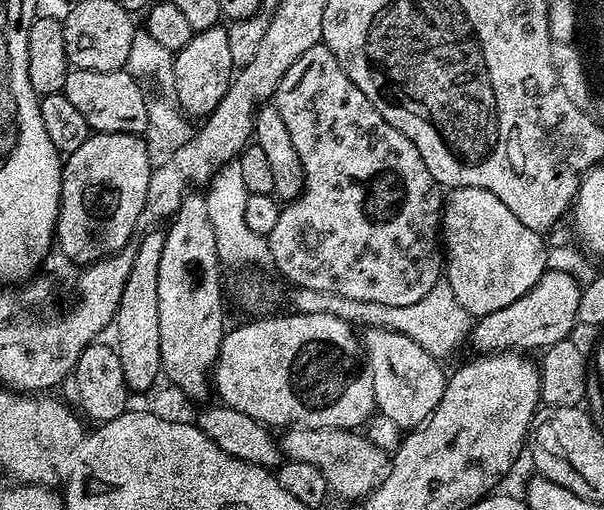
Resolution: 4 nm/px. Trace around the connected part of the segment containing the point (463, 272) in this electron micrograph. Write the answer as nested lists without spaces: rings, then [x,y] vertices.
[[[461,187],[450,189],[444,197],[444,206],[441,213],[441,240],[443,243],[443,253],[445,257],[445,280],[453,290],[454,297],[466,312],[470,313],[472,317],[478,318],[485,314],[492,313],[495,310],[501,310],[504,306],[509,306],[521,298],[522,294],[528,292],[543,276],[543,273],[548,269],[547,267],[547,251],[548,247],[544,237],[525,226],[523,222],[518,221],[514,217],[513,212],[495,194],[490,194],[487,190],[481,190],[480,187]]]

